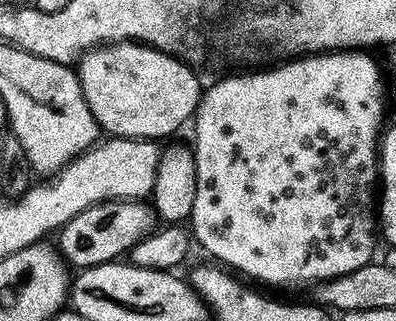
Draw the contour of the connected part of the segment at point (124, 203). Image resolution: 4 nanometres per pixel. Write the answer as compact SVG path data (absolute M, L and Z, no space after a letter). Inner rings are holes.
M104 200L63 224L60 229L62 237L56 240L56 244L67 265L81 270L125 257L130 248L154 232L155 228L156 213L149 203L142 200Z

